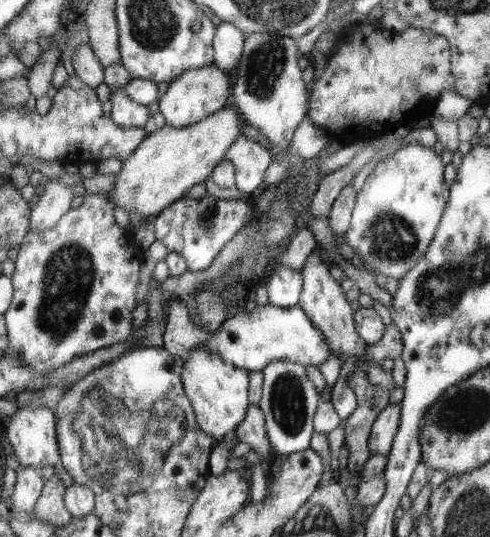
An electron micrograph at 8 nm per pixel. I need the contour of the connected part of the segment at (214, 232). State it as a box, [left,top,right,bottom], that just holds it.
[153,194,255,271]

